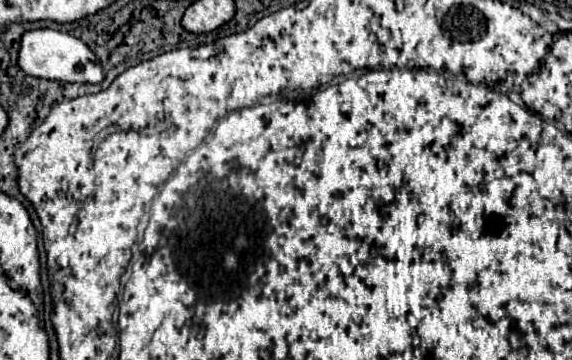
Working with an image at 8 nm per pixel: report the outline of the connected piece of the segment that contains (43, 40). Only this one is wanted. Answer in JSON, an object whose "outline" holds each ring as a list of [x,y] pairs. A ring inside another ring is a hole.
{"outline":[[[56,29],[26,31],[26,35],[22,35],[20,41],[18,63],[26,75],[54,79],[60,83],[102,83],[104,81],[104,69],[96,59],[94,51],[84,41],[80,41],[78,37],[66,31],[56,31]]]}

